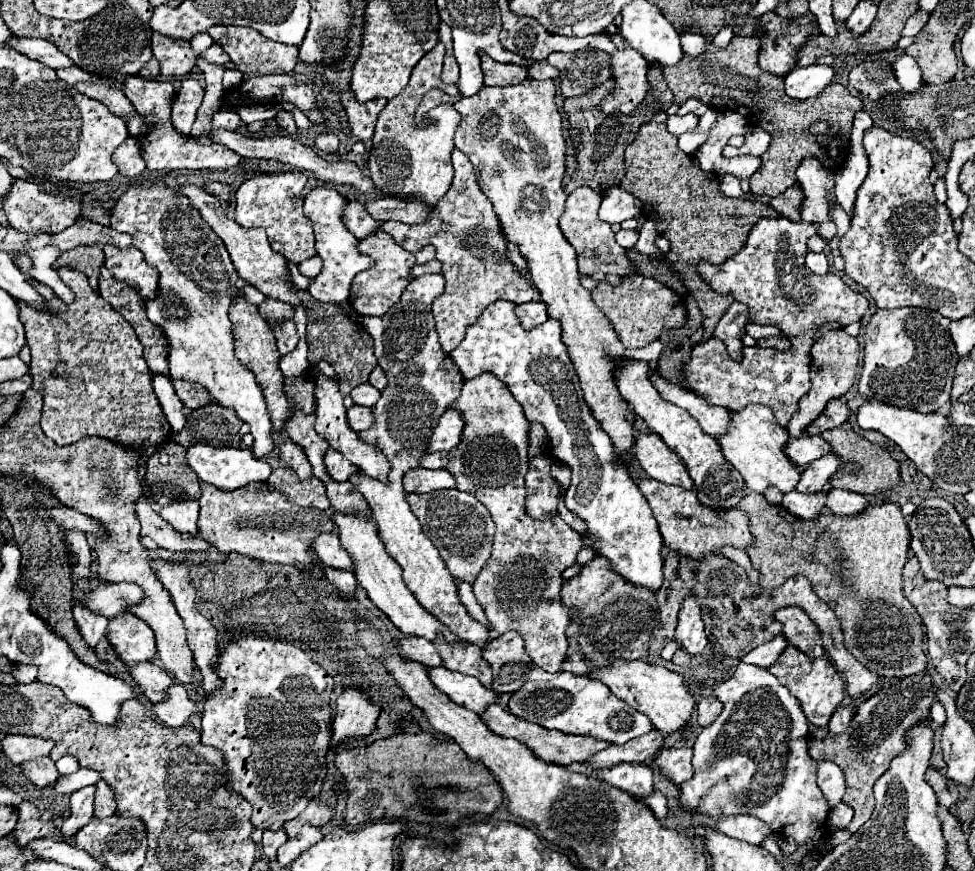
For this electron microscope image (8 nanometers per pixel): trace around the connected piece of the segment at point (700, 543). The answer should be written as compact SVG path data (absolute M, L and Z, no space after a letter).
M643 478L639 482L639 490L649 502L653 516L657 520L657 528L661 532L663 544L669 550L677 550L693 558L703 558L705 552L719 552L719 548L725 544L745 550L747 544L753 542L753 536L749 532L749 518L739 508L733 508L733 510L705 508L699 504L695 490L669 486L651 478Z

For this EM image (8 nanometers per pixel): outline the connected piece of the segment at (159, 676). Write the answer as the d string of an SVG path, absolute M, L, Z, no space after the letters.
M139 662L135 666L127 666L127 674L137 682L139 690L149 702L159 702L165 696L165 688L171 686L171 678L163 668L155 666L153 662Z

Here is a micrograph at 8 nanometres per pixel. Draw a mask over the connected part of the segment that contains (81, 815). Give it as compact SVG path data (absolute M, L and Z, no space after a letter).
M85 786L71 794L71 816L63 822L61 834L65 840L73 838L83 824L87 824L93 818L93 794L95 786Z

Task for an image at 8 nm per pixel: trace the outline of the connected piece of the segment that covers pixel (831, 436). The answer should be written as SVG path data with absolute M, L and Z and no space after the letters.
M847 422L833 430L823 432L821 438L831 444L831 452L835 452L835 456L839 456L841 460L839 472L835 472L835 476L831 476L829 480L831 488L843 488L863 496L881 496L885 490L899 482L899 462L893 460L891 454L881 446L859 436Z

